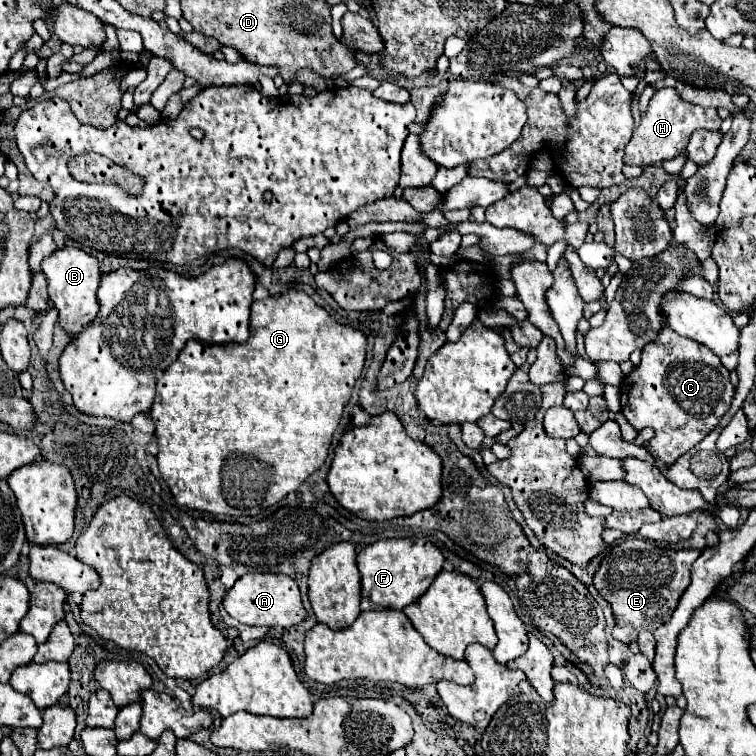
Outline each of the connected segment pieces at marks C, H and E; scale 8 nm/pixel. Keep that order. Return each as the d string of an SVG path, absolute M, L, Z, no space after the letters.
M664 326L664 330L658 332L658 340L642 348L640 364L622 380L622 414L636 430L642 430L646 426L654 428L656 436L650 440L650 448L662 462L674 464L682 454L702 442L718 426L720 418L732 404L734 392L736 388L730 384L730 372L722 366L718 356L714 356L700 342L684 338Z
M662 88L656 90L652 100L648 102L648 110L642 116L640 124L634 128L634 134L630 142L626 144L626 156L624 164L632 166L652 166L652 164L662 164L664 160L674 158L682 150L686 150L686 142L690 134L698 128L708 128L708 130L718 130L720 128L720 116L714 108L702 108L690 102L684 102L676 88Z
M642 538L626 540L612 546L600 560L594 572L594 588L612 606L616 616L616 626L612 638L630 644L638 638L640 630L654 632L658 626L670 620L678 598L690 584L690 566L700 556L698 548L670 548L660 546Z

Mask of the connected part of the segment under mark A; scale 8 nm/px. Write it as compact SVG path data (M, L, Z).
M248 572L236 580L236 584L228 590L222 604L234 620L238 620L240 624L248 624L248 626L290 628L306 618L306 610L302 606L298 584L282 574Z

